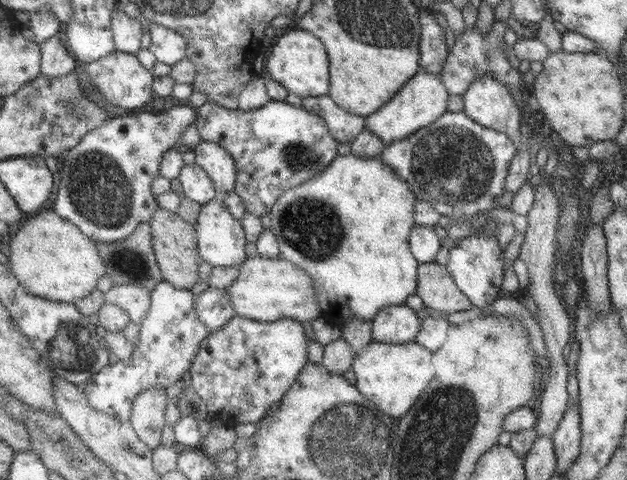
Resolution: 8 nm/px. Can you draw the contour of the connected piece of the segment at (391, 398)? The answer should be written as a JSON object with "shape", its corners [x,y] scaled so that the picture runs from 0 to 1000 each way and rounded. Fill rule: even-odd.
{"shape":[[[595,710],[565,742],[558,767],[565,773],[565,785],[568,785],[565,802],[568,802],[571,817],[600,846],[606,858],[633,875],[644,867],[644,858],[651,858],[651,850],[657,848],[673,813],[692,785],[694,769],[687,744],[689,735],[684,729],[659,710],[646,717],[611,717]]]}

